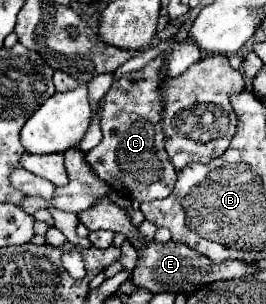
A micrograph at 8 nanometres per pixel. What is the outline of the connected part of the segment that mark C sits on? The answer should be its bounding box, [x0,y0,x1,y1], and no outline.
[86,40,202,202]

